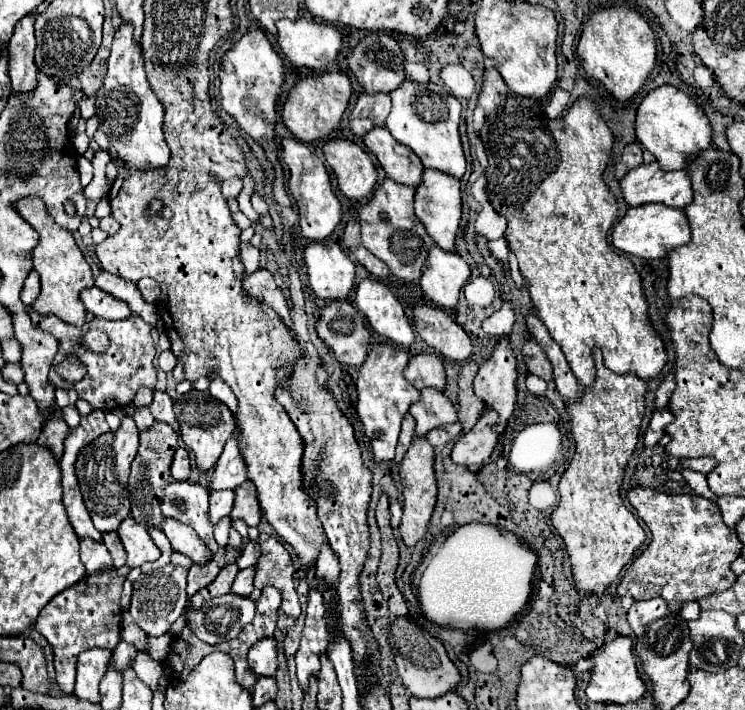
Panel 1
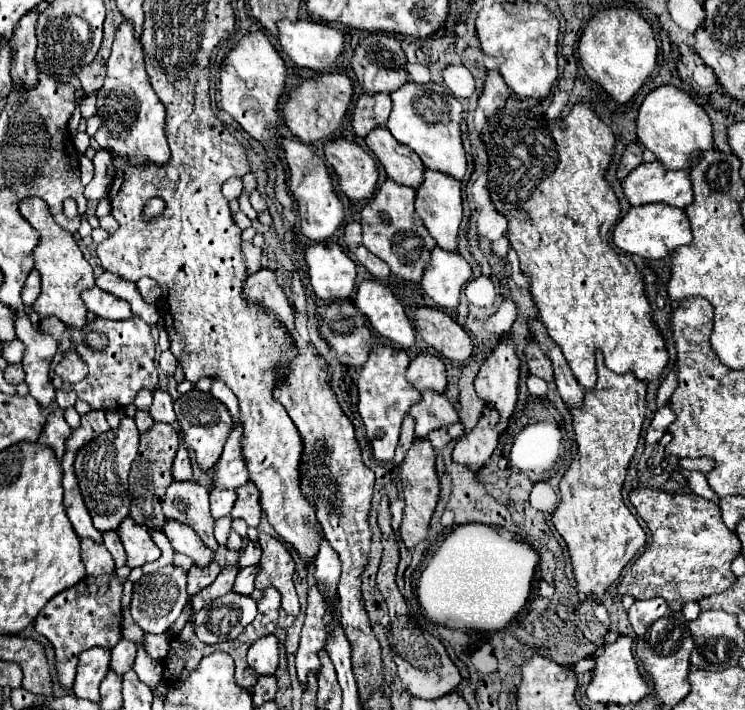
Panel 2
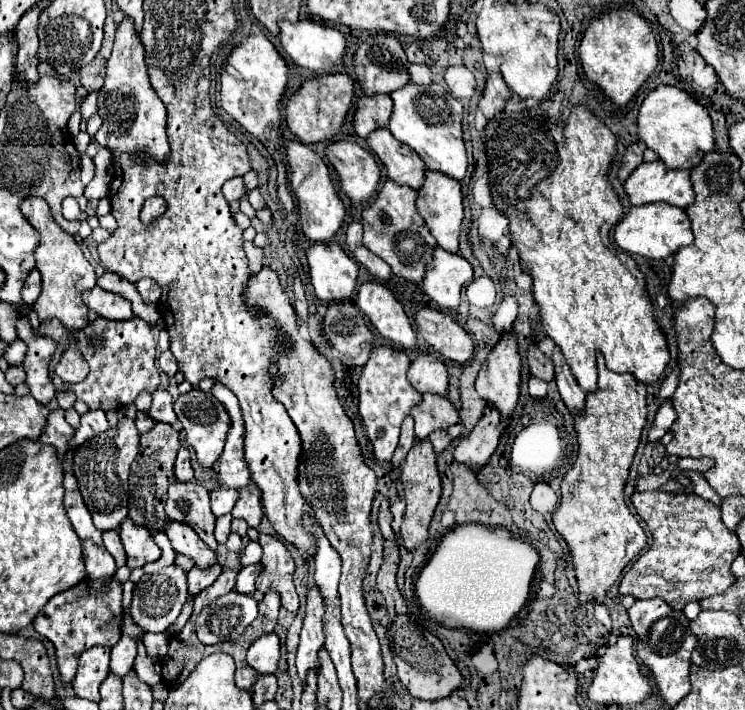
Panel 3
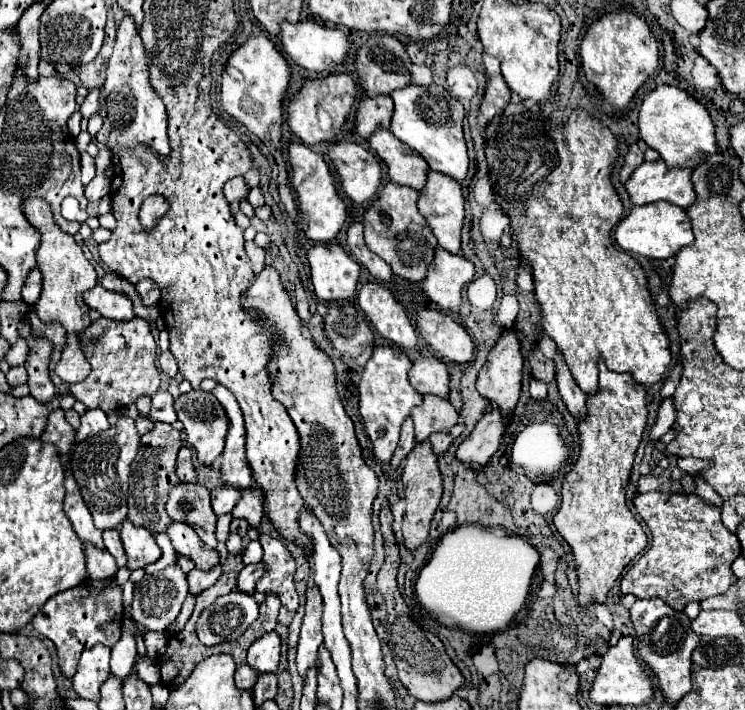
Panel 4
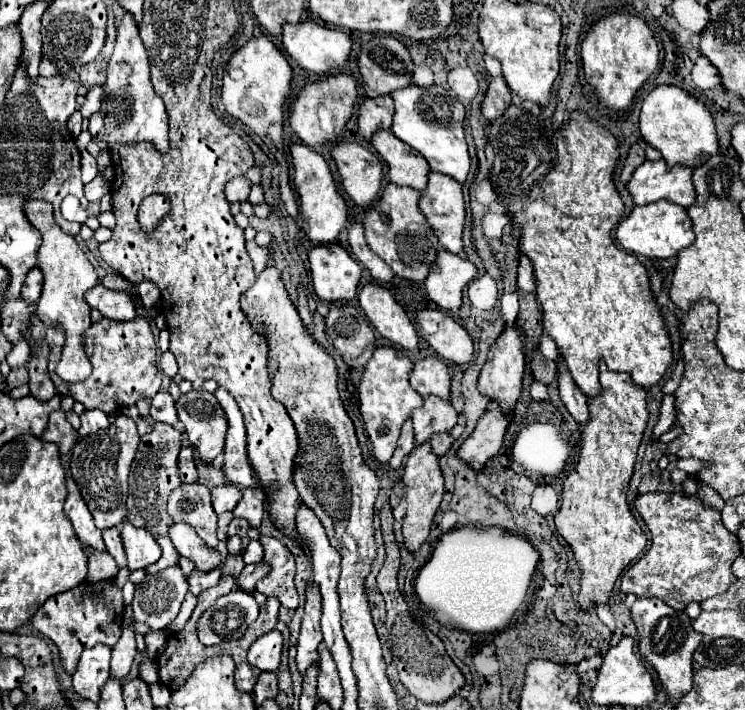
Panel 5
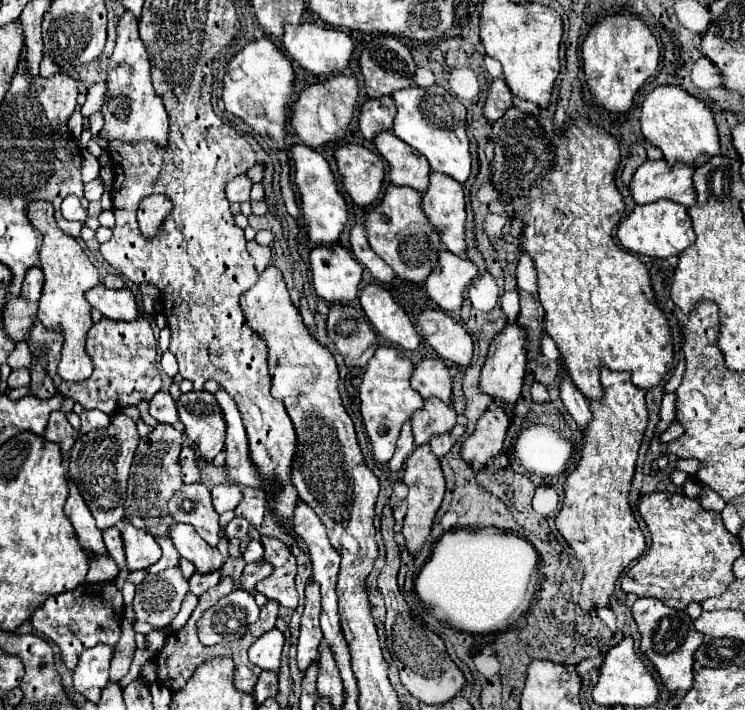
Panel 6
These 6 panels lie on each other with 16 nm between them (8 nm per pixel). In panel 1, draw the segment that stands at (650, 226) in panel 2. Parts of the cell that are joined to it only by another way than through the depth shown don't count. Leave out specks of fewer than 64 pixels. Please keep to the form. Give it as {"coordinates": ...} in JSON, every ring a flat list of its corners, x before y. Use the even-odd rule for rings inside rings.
{"coordinates":[[644,204,636,208,628,208,626,216,614,226,612,244,624,252,640,258,666,258,674,248,688,244,692,240,690,224,684,210,662,206,662,204]]}

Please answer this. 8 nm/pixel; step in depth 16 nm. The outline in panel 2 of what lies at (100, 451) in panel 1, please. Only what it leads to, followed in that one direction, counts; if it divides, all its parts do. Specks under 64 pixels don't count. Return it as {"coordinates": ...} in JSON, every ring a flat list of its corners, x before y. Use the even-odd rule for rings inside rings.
{"coordinates":[[124,416,116,430,108,430,88,444,84,444,74,460,74,474,80,484,80,492,84,496,86,508,92,514,94,526,100,532,116,530,120,522,128,516,128,474,130,464,138,454,138,436,136,424,132,418]]}

